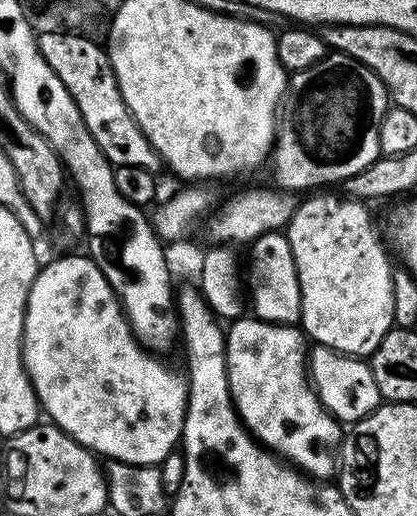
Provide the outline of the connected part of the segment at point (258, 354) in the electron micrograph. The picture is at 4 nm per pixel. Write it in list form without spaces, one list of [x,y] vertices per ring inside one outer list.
[[[242,317],[228,324],[225,336],[225,356],[229,388],[233,405],[250,435],[280,457],[286,464],[300,469],[304,474],[325,481],[339,467],[339,448],[343,442],[343,427],[336,417],[321,403],[307,374],[307,339],[296,326],[284,323],[267,323],[256,317]]]

